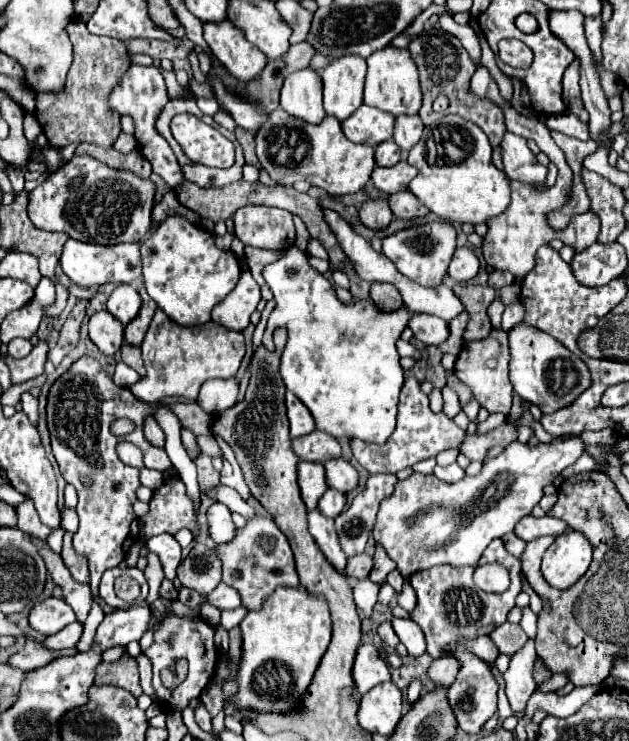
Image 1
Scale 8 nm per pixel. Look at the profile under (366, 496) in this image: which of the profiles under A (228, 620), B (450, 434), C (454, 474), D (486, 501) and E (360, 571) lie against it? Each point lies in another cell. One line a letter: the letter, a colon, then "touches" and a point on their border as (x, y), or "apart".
A: apart
B: touches (383, 472)
C: apart
D: touches (379, 506)
E: touches (355, 553)

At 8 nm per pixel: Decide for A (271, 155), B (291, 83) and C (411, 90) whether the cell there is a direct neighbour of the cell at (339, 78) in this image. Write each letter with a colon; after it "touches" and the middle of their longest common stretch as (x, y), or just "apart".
A: touches (333, 116)
B: touches (321, 93)
C: touches (364, 80)

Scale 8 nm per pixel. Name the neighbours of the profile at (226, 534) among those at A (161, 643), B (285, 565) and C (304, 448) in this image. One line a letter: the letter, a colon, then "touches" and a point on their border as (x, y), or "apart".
A: apart
B: touches (229, 542)
C: apart

